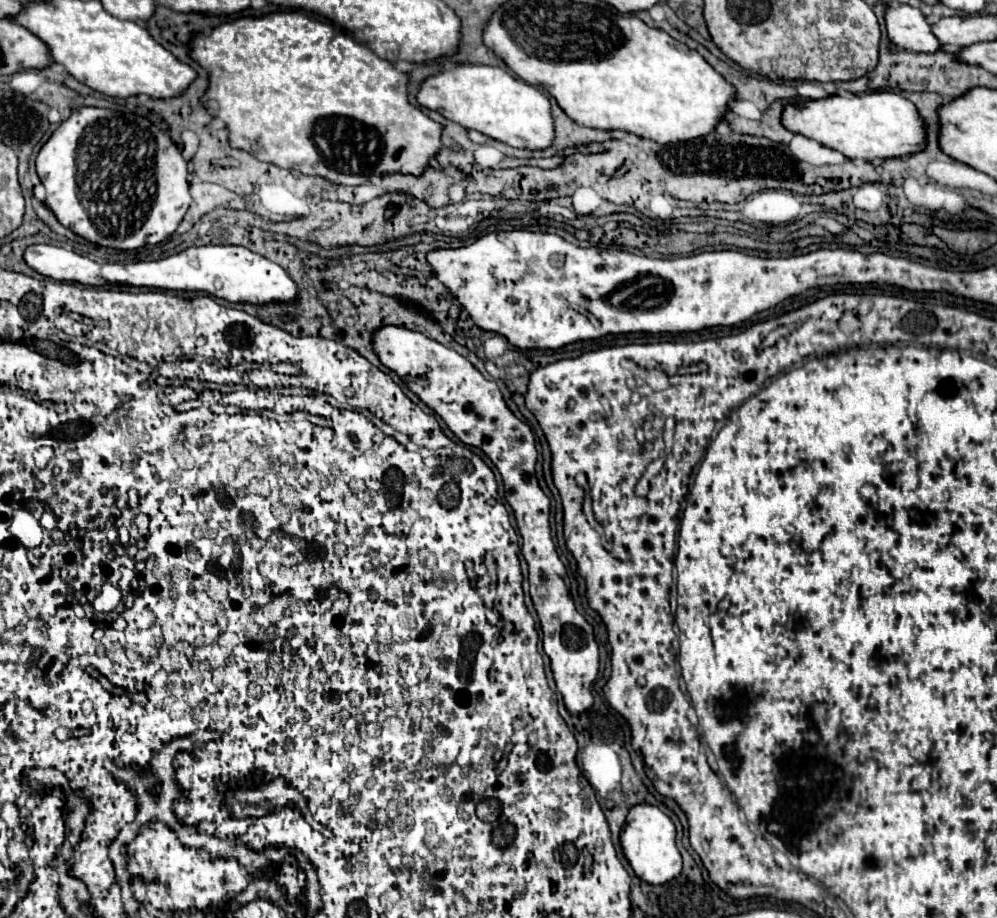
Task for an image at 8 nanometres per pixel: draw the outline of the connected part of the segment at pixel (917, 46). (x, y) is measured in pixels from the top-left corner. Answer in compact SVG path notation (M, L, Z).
M898 4L886 8L886 30L890 40L910 52L924 52L924 54L936 54L942 50L942 44L938 44L938 38L930 32L930 24L926 22L924 14L918 8Z

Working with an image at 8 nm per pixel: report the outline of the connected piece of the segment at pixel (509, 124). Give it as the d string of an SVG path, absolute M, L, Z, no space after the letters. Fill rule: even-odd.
M458 64L440 74L432 74L420 84L416 100L420 106L436 110L464 128L478 130L514 148L544 150L554 138L550 102L544 92L498 66Z

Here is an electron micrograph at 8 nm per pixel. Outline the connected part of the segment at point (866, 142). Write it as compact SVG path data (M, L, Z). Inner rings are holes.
M878 90L854 96L826 96L820 100L788 102L780 114L782 126L848 158L904 158L924 148L924 130L912 102L896 92Z

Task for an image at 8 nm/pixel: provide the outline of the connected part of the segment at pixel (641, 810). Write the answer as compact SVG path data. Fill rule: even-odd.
M638 804L630 808L620 834L620 844L634 874L648 884L664 884L676 878L682 870L682 856L676 848L676 828L672 820L656 806Z

